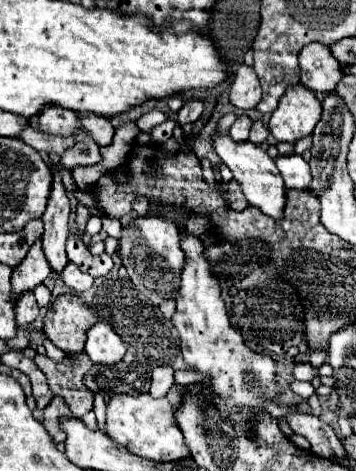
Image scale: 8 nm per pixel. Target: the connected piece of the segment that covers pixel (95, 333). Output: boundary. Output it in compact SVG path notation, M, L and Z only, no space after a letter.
M98 322L88 330L84 352L94 364L116 364L124 358L126 346L108 324Z

